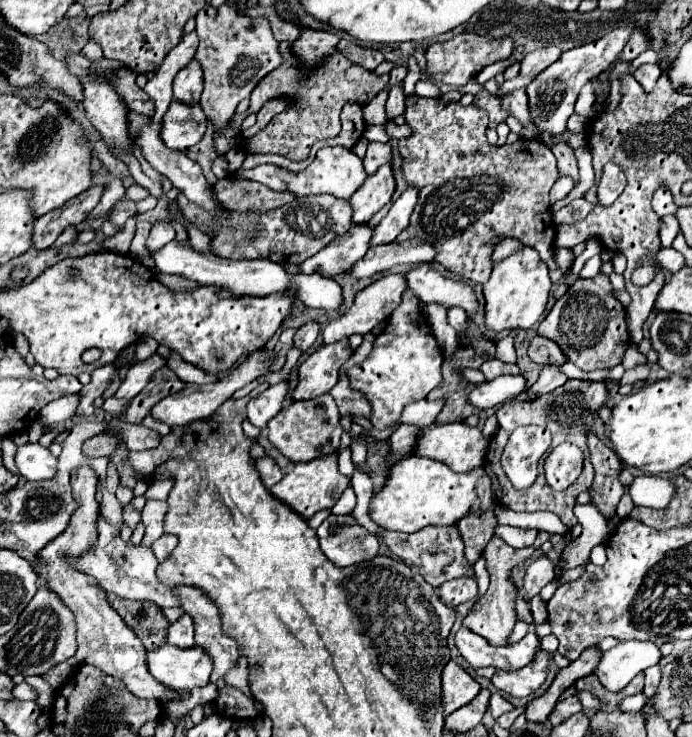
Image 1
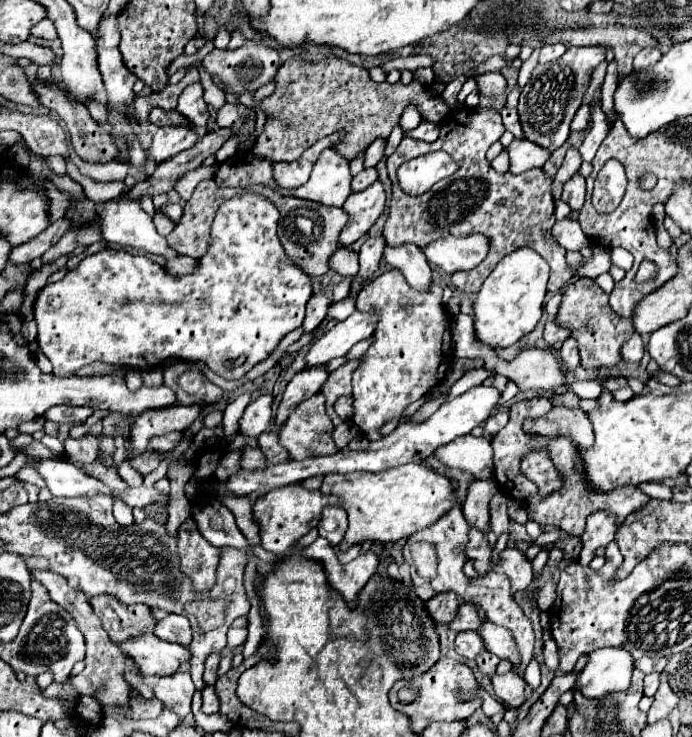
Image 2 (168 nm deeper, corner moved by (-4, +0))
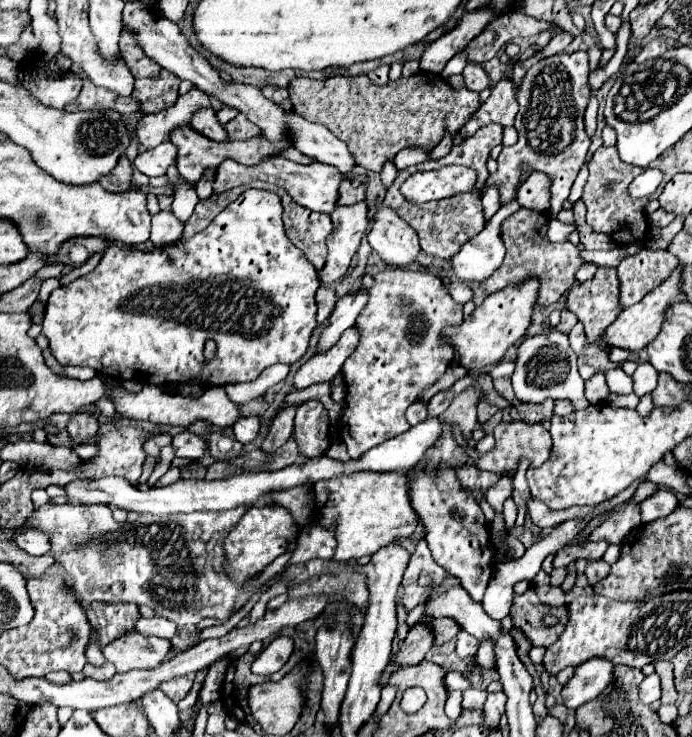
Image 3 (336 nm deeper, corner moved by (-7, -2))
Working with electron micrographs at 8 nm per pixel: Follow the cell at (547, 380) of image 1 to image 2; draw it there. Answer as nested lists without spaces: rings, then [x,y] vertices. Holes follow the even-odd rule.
[[[566,338],[564,340],[564,346],[560,350],[560,358],[564,362],[564,366],[568,370],[574,370],[578,364],[580,364],[580,356],[578,356],[578,342],[574,342],[574,338]]]

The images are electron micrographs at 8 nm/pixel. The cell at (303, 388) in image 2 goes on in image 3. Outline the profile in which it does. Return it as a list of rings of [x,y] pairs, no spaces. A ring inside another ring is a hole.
[[[285,406],[285,408],[279,410],[279,414],[275,416],[275,420],[271,424],[271,430],[269,430],[269,434],[267,434],[267,438],[261,446],[265,452],[277,450],[279,446],[283,446],[291,438],[295,410],[297,410],[297,406]]]

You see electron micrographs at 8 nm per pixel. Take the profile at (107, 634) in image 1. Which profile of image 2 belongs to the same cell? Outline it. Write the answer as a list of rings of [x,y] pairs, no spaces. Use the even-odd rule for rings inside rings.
[[[86,434],[82,438],[66,438],[64,448],[68,458],[78,466],[90,464],[98,458],[98,440],[92,434]]]

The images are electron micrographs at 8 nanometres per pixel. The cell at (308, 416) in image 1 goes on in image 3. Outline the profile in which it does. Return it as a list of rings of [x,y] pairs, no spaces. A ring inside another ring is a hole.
[[[309,400],[297,408],[293,438],[299,446],[299,452],[307,458],[321,456],[327,452],[329,438],[329,418],[321,402]]]

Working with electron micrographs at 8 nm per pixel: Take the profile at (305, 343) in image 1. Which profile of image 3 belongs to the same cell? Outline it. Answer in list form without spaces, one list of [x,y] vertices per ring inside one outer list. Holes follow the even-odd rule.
[[[319,286],[319,290],[317,290],[317,308],[319,308],[317,310],[317,324],[323,324],[329,318],[331,310],[335,308],[335,300],[337,300],[335,290]]]

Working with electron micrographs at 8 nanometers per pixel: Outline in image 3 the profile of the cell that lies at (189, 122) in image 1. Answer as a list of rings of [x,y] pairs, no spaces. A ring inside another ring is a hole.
[[[165,140],[165,144],[159,144],[157,148],[145,150],[143,154],[139,154],[133,160],[133,164],[145,176],[163,176],[167,172],[167,168],[171,164],[175,164],[175,160],[177,160],[177,146],[169,140]]]

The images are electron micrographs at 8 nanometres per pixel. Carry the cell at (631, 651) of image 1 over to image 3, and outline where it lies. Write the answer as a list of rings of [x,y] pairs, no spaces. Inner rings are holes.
[[[593,658],[575,668],[575,676],[563,686],[563,700],[567,708],[579,708],[595,700],[613,682],[615,664],[607,658]]]

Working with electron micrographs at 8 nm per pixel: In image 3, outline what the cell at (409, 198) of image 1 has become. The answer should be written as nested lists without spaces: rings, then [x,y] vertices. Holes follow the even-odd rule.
[[[361,286],[359,290],[355,290],[353,294],[347,294],[347,296],[341,296],[337,300],[337,306],[329,318],[329,326],[323,330],[321,338],[319,338],[319,344],[317,344],[317,352],[325,352],[329,346],[333,346],[341,334],[355,324],[359,312],[365,308],[369,300],[369,290],[365,286]]]

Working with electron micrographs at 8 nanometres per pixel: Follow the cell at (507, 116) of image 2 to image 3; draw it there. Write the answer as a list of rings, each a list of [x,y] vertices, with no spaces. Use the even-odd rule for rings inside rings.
[[[501,80],[499,84],[493,86],[489,100],[479,106],[479,110],[463,124],[463,128],[459,132],[463,138],[469,138],[481,126],[487,126],[493,122],[497,122],[501,126],[513,126],[517,110],[519,110],[519,104],[513,94],[511,80]]]

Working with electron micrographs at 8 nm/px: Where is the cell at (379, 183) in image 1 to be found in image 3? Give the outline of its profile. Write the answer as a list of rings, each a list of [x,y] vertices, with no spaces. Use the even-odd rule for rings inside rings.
[[[357,202],[351,206],[337,206],[333,210],[333,236],[327,240],[329,256],[325,268],[319,272],[323,284],[337,282],[345,276],[351,258],[359,250],[361,238],[371,224],[367,202]]]

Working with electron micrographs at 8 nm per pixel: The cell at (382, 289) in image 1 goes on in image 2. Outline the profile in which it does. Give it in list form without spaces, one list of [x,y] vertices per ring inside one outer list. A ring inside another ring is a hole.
[[[354,310],[344,322],[336,322],[332,330],[324,332],[314,344],[310,344],[304,368],[324,366],[328,360],[344,356],[354,344],[374,334],[376,322],[376,314],[364,314],[360,310]]]

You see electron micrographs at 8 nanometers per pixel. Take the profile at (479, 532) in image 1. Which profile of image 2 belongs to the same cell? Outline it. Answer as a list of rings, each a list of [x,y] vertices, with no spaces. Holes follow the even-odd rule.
[[[494,478],[472,480],[472,484],[466,492],[466,498],[462,502],[462,510],[464,510],[464,516],[466,516],[468,524],[482,530],[484,534],[490,528],[488,502],[494,496],[496,490],[498,490],[498,484],[494,482]]]

